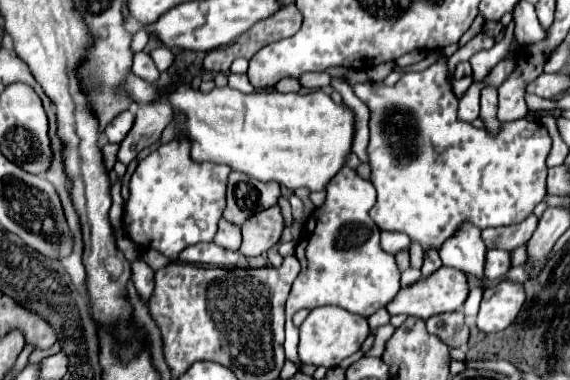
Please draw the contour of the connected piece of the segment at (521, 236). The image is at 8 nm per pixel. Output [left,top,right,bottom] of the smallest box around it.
[481,215,537,251]

